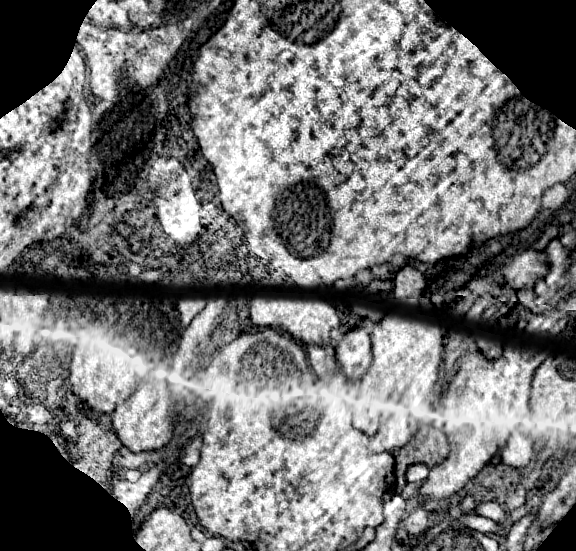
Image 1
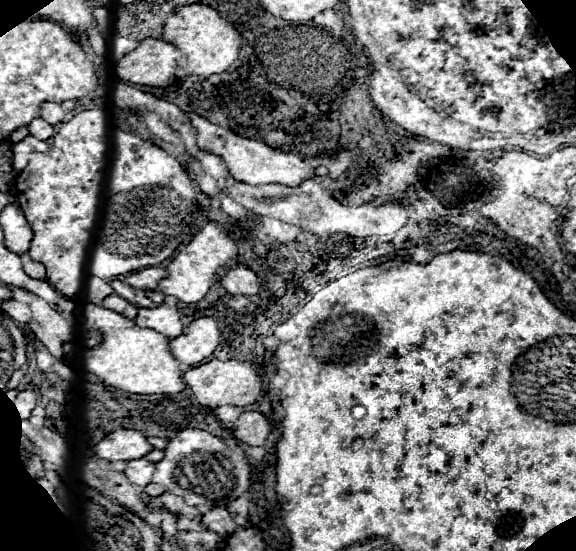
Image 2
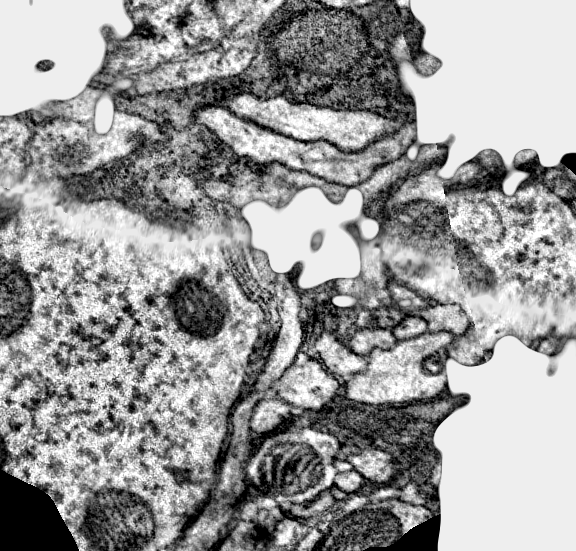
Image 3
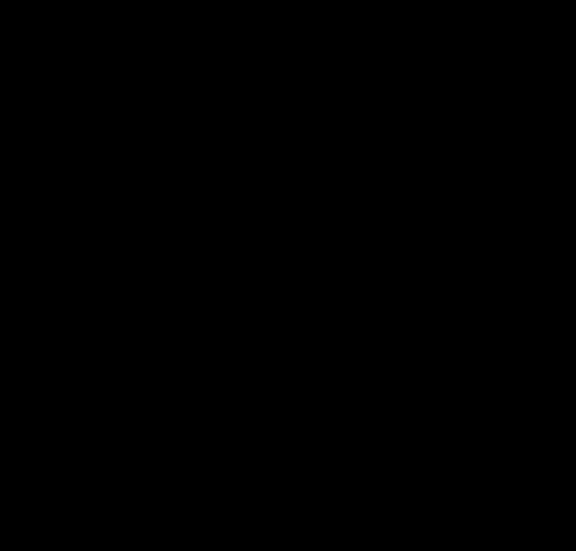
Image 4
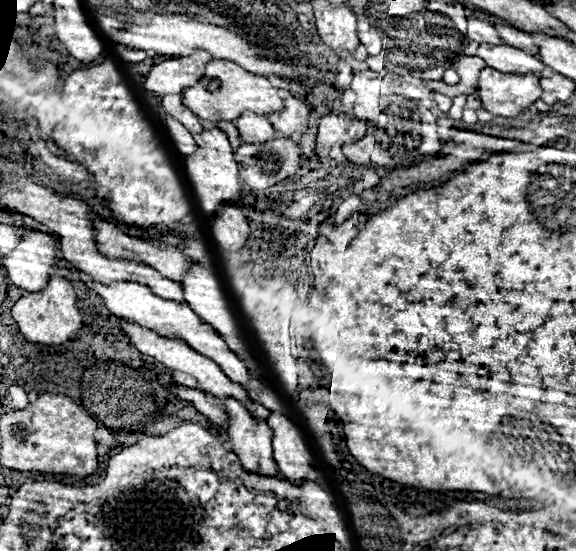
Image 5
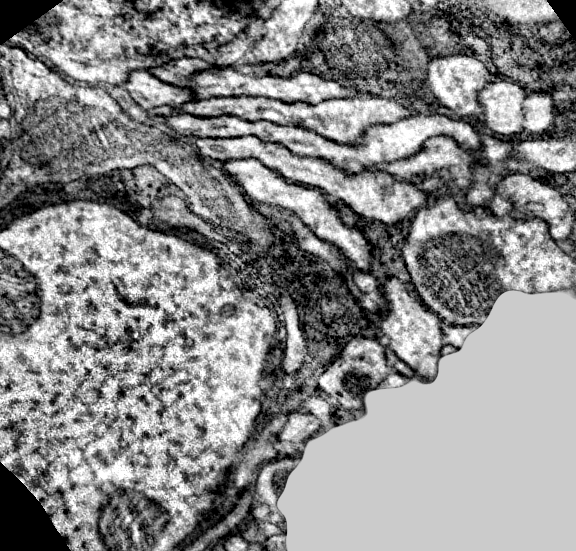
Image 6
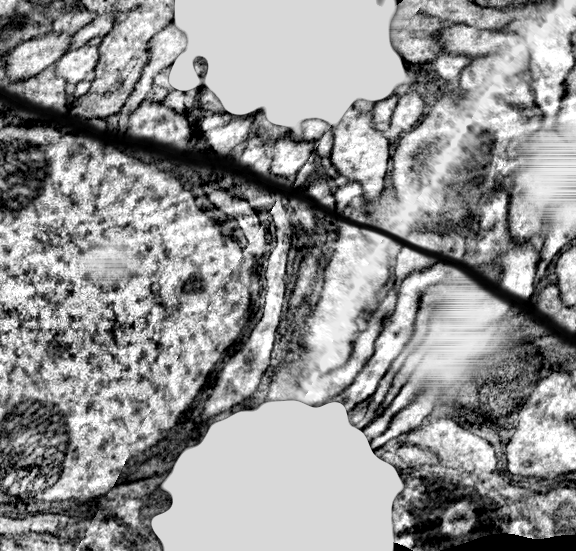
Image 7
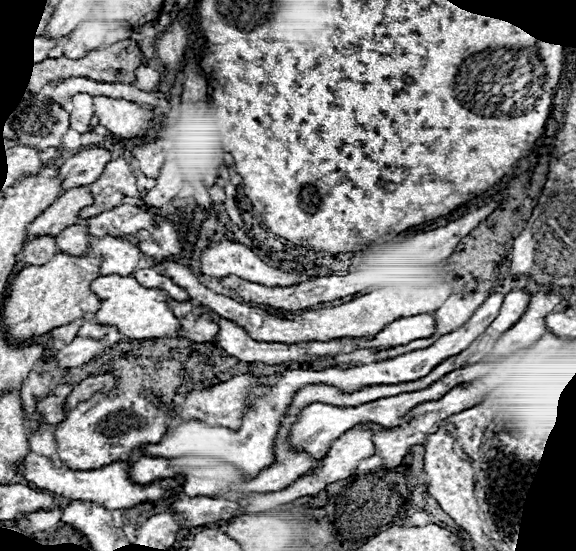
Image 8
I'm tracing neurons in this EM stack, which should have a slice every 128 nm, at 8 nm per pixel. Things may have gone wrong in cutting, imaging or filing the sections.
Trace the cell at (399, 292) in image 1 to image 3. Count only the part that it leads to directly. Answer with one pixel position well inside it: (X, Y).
(270, 414)

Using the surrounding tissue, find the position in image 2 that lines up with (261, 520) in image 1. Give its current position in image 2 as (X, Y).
(77, 167)

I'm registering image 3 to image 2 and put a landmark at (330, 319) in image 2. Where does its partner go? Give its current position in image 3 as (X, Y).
(213, 289)

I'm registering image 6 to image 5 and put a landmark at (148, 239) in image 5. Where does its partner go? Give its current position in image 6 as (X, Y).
(417, 191)

